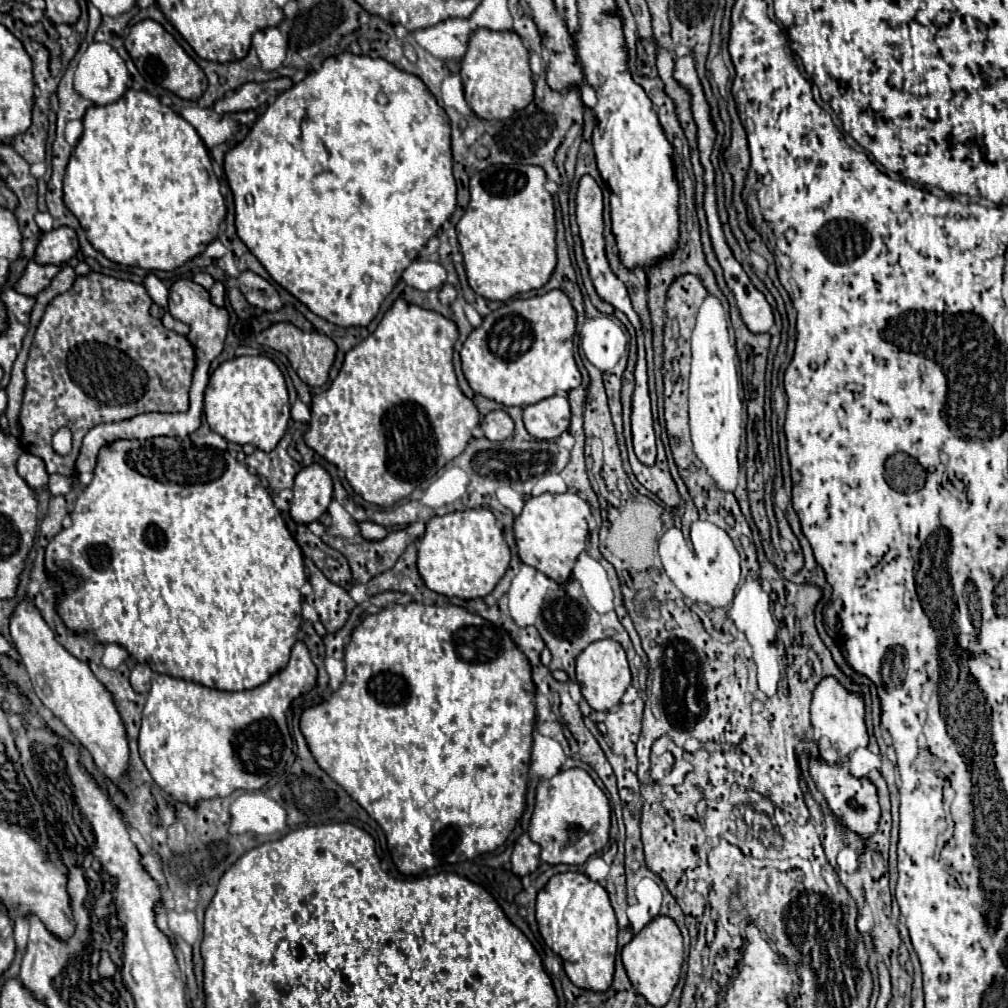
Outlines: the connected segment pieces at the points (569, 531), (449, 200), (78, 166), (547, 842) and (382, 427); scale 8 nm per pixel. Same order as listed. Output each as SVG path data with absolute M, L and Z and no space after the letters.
M543 493L537 497L529 497L521 515L515 517L513 525L521 561L535 567L537 571L543 571L555 583L563 585L569 579L579 553L585 549L589 537L587 517L591 517L591 507L577 493Z
M341 53L337 57L327 59L319 71L313 71L303 81L283 91L259 117L247 137L237 143L231 151L225 153L225 175L229 187L235 197L235 227L237 235L255 251L255 257L263 263L267 273L293 297L297 297L303 305L307 305L315 315L341 325L341 327L367 327L375 315L383 299L393 291L401 273L419 257L421 249L427 241L439 231L445 219L457 207L457 187L451 173L451 127L449 117L443 107L439 107L437 99L429 95L431 91L425 83L411 73L405 73L391 65L385 59L375 59L369 55L353 55Z
M129 89L119 101L111 103L111 105L103 105L103 107L89 107L87 115L83 117L83 135L77 143L77 147L71 153L69 165L67 165L67 173L63 179L63 201L65 207L79 219L81 227L87 233L87 239L91 241L91 245L101 251L107 259L119 263L119 265L129 265L129 267L141 267L145 271L173 271L177 267L181 267L183 263L187 263L189 259L197 257L199 253L205 251L207 243L211 243L211 239L215 239L219 235L219 229L225 221L225 199L219 191L219 179L213 173L211 167L211 157L209 151L205 147L205 143L201 141L199 133L191 127L191 123L187 123L181 115L177 115L171 107L165 107L157 97L149 95L147 91L135 91Z
M567 769L567 771L559 771L551 779L539 781L537 791L535 791L535 809L533 809L527 833L541 848L540 860L542 863L581 865L591 855L595 855L597 851L601 851L607 845L607 841L609 841L609 815L611 815L609 799L597 787L597 783L591 779L591 775L583 769Z
M397 299L377 329L347 351L341 367L343 377L337 377L325 393L313 397L305 443L337 469L345 471L353 491L365 501L391 507L465 451L471 431L479 425L479 411L457 385L453 371L453 345L457 337L459 331L451 319Z

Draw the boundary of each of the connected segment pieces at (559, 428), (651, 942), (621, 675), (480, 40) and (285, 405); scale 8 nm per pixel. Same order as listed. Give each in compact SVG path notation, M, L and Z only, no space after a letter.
M553 395L539 403L527 405L523 421L535 439L557 439L563 431L567 431L571 421L569 401L565 395Z
M657 915L631 939L631 943L623 947L621 959L635 991L641 993L651 1005L663 1007L671 999L683 965L683 937L679 927L671 917Z
M601 639L591 643L577 657L577 681L581 685L583 697L595 711L609 711L621 701L625 689L631 685L631 671L623 647L613 639Z
M475 31L461 61L461 79L469 107L485 121L509 119L513 113L521 111L533 101L529 51L523 47L523 41L515 31Z
M263 355L223 361L209 377L203 411L211 431L227 441L239 445L251 443L261 451L275 449L289 423L289 395L281 369Z

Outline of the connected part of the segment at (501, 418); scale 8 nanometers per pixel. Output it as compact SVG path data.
M491 411L481 421L481 429L491 441L505 441L513 435L513 419L505 411Z

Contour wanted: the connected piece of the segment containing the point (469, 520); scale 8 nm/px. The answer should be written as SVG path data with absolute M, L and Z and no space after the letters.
M465 509L433 517L417 551L417 569L431 591L447 597L487 597L509 567L509 545L489 509Z

